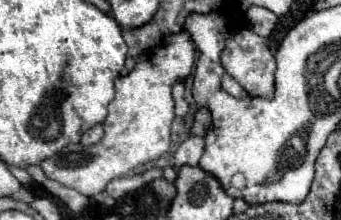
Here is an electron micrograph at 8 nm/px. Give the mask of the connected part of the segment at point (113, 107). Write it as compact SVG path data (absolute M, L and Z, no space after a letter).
M184 30L178 32L178 34L166 36L162 48L156 48L156 50L140 56L138 62L136 62L136 68L128 76L124 76L124 78L120 76L116 80L116 96L108 104L108 118L104 122L104 138L98 144L94 144L94 146L86 146L86 148L70 146L70 148L64 148L62 152L42 160L40 168L44 170L44 174L48 178L58 180L60 184L64 184L68 188L78 190L84 196L96 196L96 194L100 194L106 188L106 184L110 180L128 174L130 170L142 166L144 162L152 162L152 160L160 158L168 150L168 146L170 146L170 124L174 120L172 84L178 78L186 78L190 74L192 66L194 66L194 44L192 44L192 38Z

